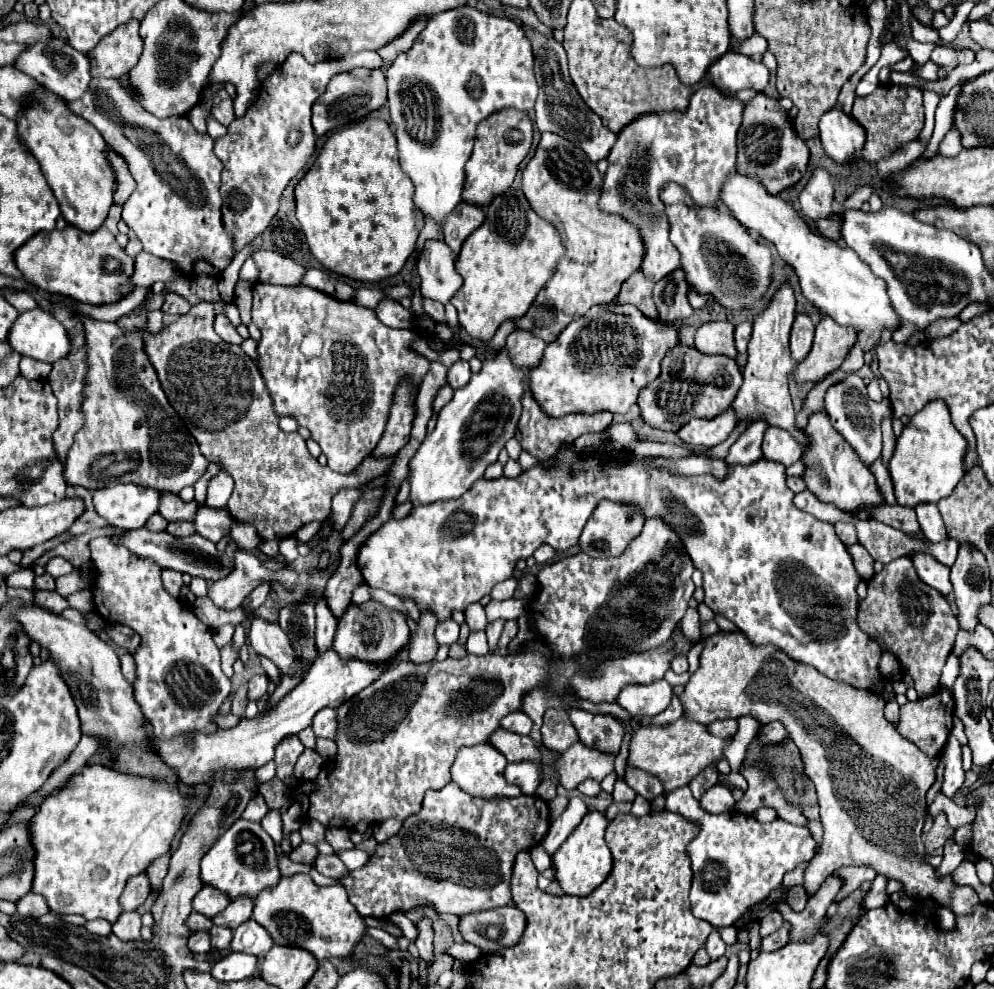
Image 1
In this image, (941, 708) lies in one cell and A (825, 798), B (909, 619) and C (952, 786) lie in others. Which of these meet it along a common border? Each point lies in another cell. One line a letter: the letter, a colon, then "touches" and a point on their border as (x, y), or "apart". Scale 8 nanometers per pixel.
A: touches (914, 744)
B: touches (930, 694)
C: touches (944, 746)

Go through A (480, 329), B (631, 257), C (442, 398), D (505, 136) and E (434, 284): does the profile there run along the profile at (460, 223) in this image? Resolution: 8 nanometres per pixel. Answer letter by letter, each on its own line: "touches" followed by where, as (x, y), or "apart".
A: touches (473, 231)
B: apart
C: apart
D: touches (473, 204)
E: touches (447, 245)

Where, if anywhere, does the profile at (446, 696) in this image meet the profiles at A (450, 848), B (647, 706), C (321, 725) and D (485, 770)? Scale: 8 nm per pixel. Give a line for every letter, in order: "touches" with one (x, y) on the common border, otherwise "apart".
A: touches (423, 799)
B: touches (636, 683)
C: touches (336, 723)
D: touches (458, 750)

